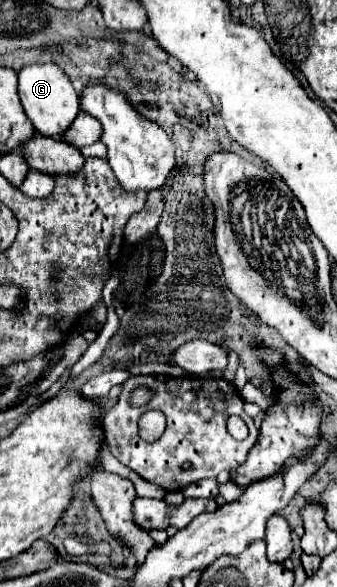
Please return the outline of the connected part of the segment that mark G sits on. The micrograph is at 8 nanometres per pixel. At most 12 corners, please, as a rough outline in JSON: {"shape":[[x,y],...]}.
{"shape":[[53,63],[19,71],[21,105],[35,131],[59,137],[79,97]]}

